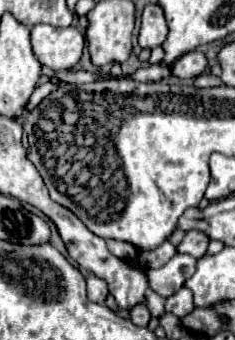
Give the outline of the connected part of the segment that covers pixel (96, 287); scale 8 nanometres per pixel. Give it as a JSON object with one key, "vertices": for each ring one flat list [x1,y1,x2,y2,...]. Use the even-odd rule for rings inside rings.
{"vertices":[[89,274,89,276,87,276,87,298,89,298,91,302,105,304,107,294,109,294,107,282,103,282,103,280,97,278,95,274]]}

